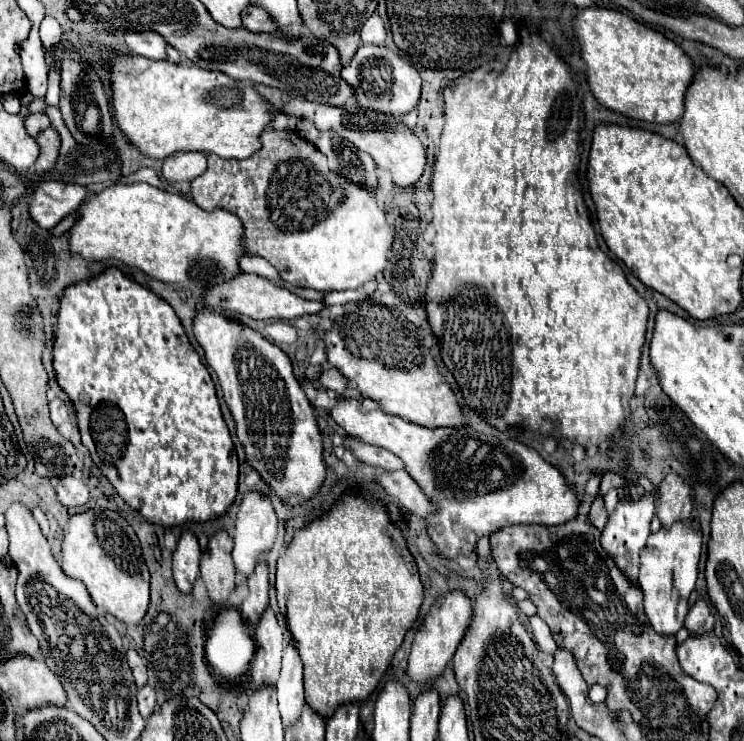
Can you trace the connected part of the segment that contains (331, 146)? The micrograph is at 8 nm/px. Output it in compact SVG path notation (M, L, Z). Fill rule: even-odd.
M301 119L297 123L297 131L307 139L313 141L321 153L329 159L329 169L345 175L347 179L365 185L367 189L377 189L377 175L373 159L355 149L349 141L341 139L335 131L319 131L311 119Z

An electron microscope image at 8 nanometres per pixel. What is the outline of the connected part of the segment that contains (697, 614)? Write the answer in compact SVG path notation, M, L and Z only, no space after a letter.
M699 595L697 601L689 607L689 613L685 617L685 629L691 633L705 635L713 631L713 625L715 625L715 617L711 613L711 607L707 605L707 597Z

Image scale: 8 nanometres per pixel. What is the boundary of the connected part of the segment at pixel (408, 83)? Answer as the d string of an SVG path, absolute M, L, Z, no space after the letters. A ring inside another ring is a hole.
M361 45L347 67L343 67L341 77L353 85L355 101L369 109L381 109L389 115L403 117L407 111L417 107L421 95L421 77L415 65L403 59L399 53L385 45Z

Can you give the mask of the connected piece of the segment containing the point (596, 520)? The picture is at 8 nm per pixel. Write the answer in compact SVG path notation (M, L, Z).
M599 495L593 505L591 505L591 513L589 513L589 519L591 523L597 527L597 529L603 529L605 523L607 523L607 509L605 509L605 501L603 501L603 495Z

